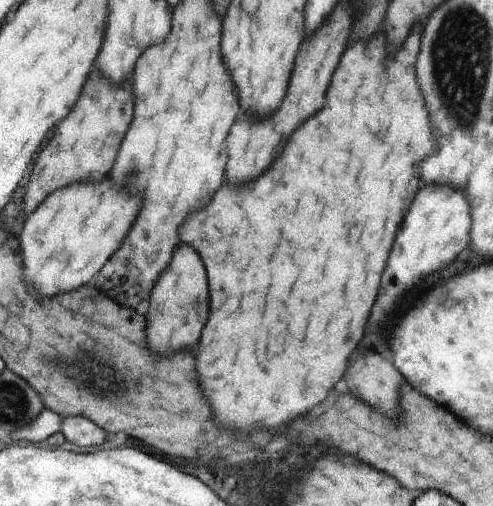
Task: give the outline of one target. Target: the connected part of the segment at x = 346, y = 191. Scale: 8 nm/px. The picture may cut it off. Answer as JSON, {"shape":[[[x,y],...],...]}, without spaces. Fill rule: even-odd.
{"shape":[[[416,29],[416,33],[412,33],[412,37],[404,41],[400,53],[394,55],[388,55],[386,39],[382,33],[370,37],[368,43],[366,39],[348,43],[348,53],[343,53],[344,61],[339,61],[340,69],[336,69],[336,81],[332,81],[332,89],[328,89],[328,109],[324,109],[324,113],[316,113],[312,121],[304,121],[304,129],[296,129],[296,137],[288,141],[288,149],[280,151],[280,155],[276,157],[276,165],[272,165],[272,169],[268,169],[268,173],[264,173],[260,181],[252,181],[252,185],[224,183],[224,189],[220,189],[220,193],[212,197],[212,205],[204,205],[200,213],[192,213],[192,217],[188,217],[188,225],[184,225],[184,233],[180,233],[180,237],[184,237],[184,243],[190,243],[194,249],[200,249],[199,255],[204,257],[204,265],[208,265],[208,281],[212,281],[212,321],[208,321],[208,329],[204,329],[204,341],[200,341],[200,349],[196,355],[196,365],[200,365],[200,389],[204,389],[206,377],[208,399],[212,401],[212,409],[216,409],[216,417],[224,425],[236,425],[242,431],[252,431],[252,427],[264,427],[264,423],[268,427],[286,425],[288,421],[306,415],[312,407],[322,403],[326,395],[334,389],[334,385],[344,377],[348,359],[364,335],[366,319],[376,301],[376,293],[380,289],[380,275],[386,267],[392,241],[398,233],[406,209],[410,207],[416,191],[420,189],[420,163],[438,151],[436,137],[432,135],[430,115],[414,75],[414,63],[420,51],[420,35],[422,29]]]}

